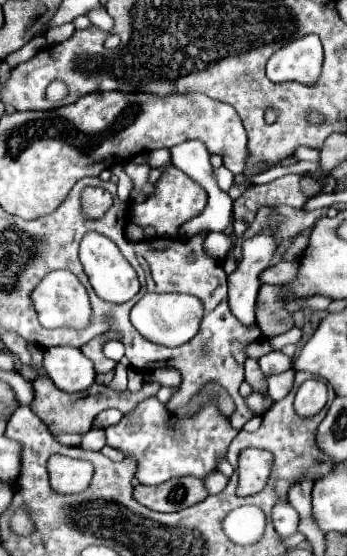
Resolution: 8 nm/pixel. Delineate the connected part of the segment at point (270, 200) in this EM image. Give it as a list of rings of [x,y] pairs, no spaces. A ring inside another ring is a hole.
[[[283,175],[267,185],[251,185],[247,191],[233,201],[233,231],[237,237],[253,223],[257,209],[263,205],[291,205],[303,207],[311,195],[303,193],[301,187],[303,175]]]

